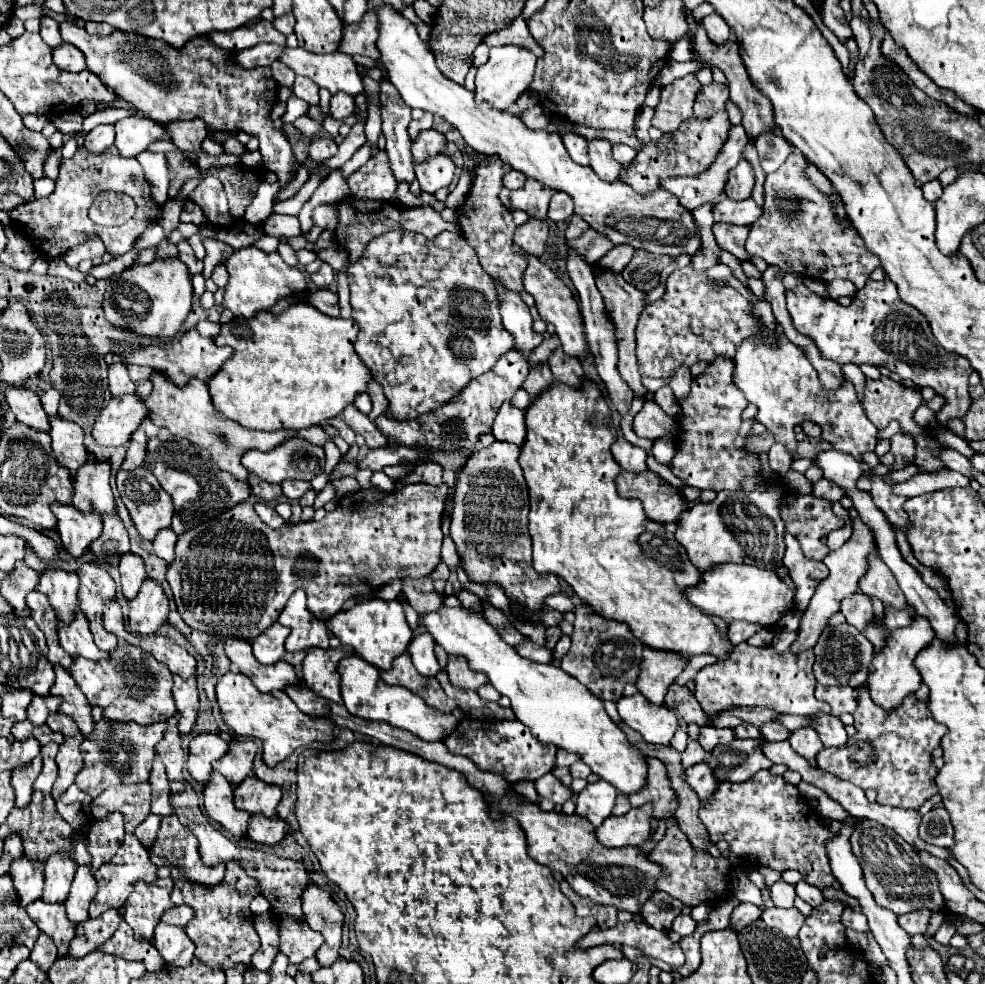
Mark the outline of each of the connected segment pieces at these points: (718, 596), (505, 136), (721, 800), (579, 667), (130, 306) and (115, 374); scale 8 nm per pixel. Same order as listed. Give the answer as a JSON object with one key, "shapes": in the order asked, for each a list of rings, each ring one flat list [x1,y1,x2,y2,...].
{"shapes":[[[721,564,703,572,701,584,687,592,691,604,707,614,715,614,723,620,747,620,761,624,763,628,775,628,779,620,793,608,793,590,773,570,763,570,745,564]],[[391,6,377,8,377,16,377,48,381,52,383,68,387,70,389,82,401,92,407,106,441,116,461,132,465,142,475,152,483,156,497,154,505,164,523,172,525,176,535,178,549,188,567,192,575,202,575,214,587,220,591,228,605,234,613,244,631,244,635,250,647,250,659,256,695,256,701,250,701,238,691,212,683,208,679,200,671,196,671,192,655,190,651,194,639,194,621,180,599,180,591,166,579,166,569,158,561,136,551,124,545,130,531,130,521,122,521,118,509,112,499,112,497,108,491,108,491,104,475,104,473,92,441,74,429,44,419,38,409,20,405,20]],[[763,770,763,772,757,772,751,780,743,784,723,782,717,786,717,790,707,800,701,800,699,818,705,824,711,842,719,842,719,840,729,842,729,850,751,864,763,864,779,872,789,870,789,868,799,870,803,874,803,880,817,888,827,888,835,882,831,868,829,868,827,852,825,852,825,842,833,838,835,834,831,834,819,822,817,812,809,806,809,802,799,794,795,786,783,780,783,776,773,776,769,770]],[[589,606,575,608,575,622,571,634,571,648,561,660,561,668,575,676,583,686,589,688,601,700,617,702,621,698,621,686,637,680,639,664,641,664,643,644,635,640,627,624,605,620,599,614,591,612]],[[153,260,151,264,133,264,121,274,109,278,103,296,103,312,115,328,127,328,139,336,169,340,177,334,192,307,193,287,187,266,173,260]],[[115,362,109,366,109,390,113,396,135,392,135,384,131,382,127,374,127,366,123,362]]]}

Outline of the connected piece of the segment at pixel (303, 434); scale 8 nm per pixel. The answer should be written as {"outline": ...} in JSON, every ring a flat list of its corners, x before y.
{"outline":[[153,374,151,382,153,382,153,392,145,400,145,404,151,410,151,422,159,428,167,428,173,436,185,438,185,440,201,446,203,450,207,450,211,454,211,458,217,462,217,466,221,470,231,472,239,480,247,480,247,470,241,464,243,452,249,452,249,450,269,452,271,448,277,448,279,444,287,442,291,436,299,436,299,438,303,438,303,440,307,440,315,446,325,446,327,442,333,442,339,448,341,456,347,456,347,452,349,452,349,444,343,438,327,436,327,432,321,426,311,426,311,428,305,428,305,430,299,430,299,432,291,432,291,430,277,430,277,432,247,430,247,428,235,424,233,420,225,418,223,414,219,414,213,408,207,384,201,382,201,380,191,380,185,388,179,388,173,382,169,382,167,376]]}

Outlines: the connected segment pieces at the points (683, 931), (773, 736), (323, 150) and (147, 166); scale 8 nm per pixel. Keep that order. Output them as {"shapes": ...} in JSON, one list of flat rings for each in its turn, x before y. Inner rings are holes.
{"shapes":[[[679,914,673,922,673,930,679,934,679,936,691,936,693,930,695,930,697,922,691,918,691,916,685,916,685,914]],[[765,724,763,728,761,728,761,734,763,734,763,738,765,740,769,740,769,742,781,742,781,740,789,740,789,736,791,736,791,730,787,730,785,726,781,726,781,724]],[[315,136,311,140,311,144,309,144,309,156,313,160,317,160,317,162,323,162,323,160,335,156,335,154,337,154,337,144,335,144,333,138,327,138,327,136,319,138,319,136]],[[141,152,137,156,139,164,145,170,145,176,151,184,151,198,155,200,155,204,159,208,163,208,163,204,167,202,167,188,169,188,169,178,167,178,167,160,165,154,157,154,157,152]]]}

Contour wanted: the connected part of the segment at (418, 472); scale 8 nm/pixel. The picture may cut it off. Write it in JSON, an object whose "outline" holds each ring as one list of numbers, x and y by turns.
{"outline":[[427,462,427,464,419,464,419,468,415,468,413,476,407,478,407,482,427,482,427,484,433,484,433,486,439,486,443,480,441,480,441,472,443,468,433,464,433,462]]}

